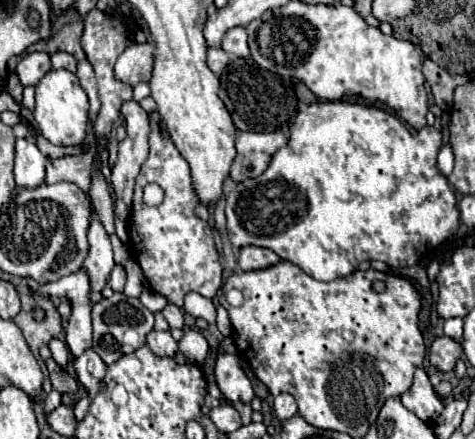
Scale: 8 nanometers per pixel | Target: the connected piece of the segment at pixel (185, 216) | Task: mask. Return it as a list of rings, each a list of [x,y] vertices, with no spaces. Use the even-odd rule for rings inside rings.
[[[150,113],[150,155],[136,177],[134,207],[130,215],[130,243],[134,247],[134,259],[142,267],[152,291],[166,297],[168,303],[184,307],[184,295],[196,291],[208,299],[222,287],[220,253],[214,243],[212,227],[194,215],[198,197],[192,191],[190,167],[186,159],[176,151],[174,143],[158,131],[160,117]],[[148,183],[158,183],[164,189],[164,201],[158,207],[146,207],[142,201],[142,189]]]

